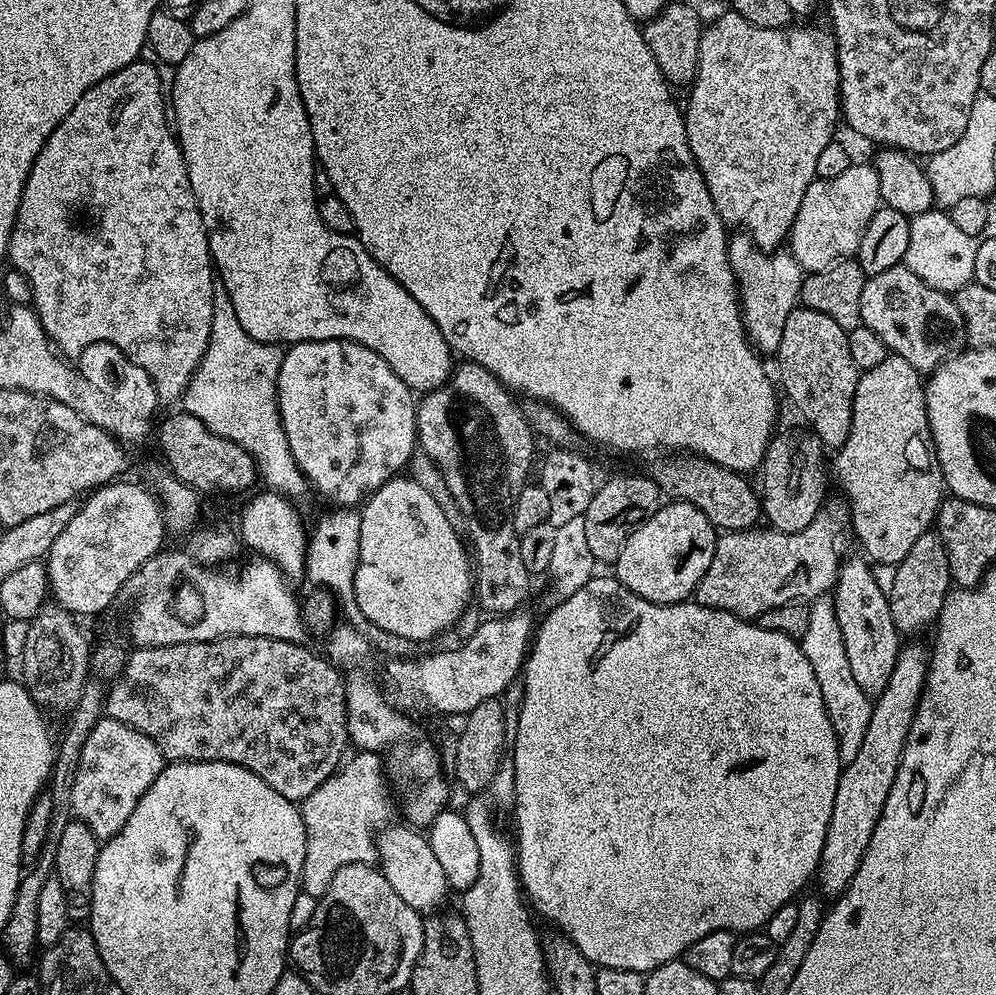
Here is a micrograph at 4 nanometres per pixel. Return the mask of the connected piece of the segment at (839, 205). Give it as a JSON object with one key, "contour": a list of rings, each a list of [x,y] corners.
{"contour":[[[853,162],[843,174],[838,174],[838,178],[813,180],[802,197],[802,206],[798,206],[787,247],[805,273],[826,270],[840,260],[855,257],[862,234],[866,234],[870,218],[874,218],[880,207],[882,201],[875,167],[871,163]]]}

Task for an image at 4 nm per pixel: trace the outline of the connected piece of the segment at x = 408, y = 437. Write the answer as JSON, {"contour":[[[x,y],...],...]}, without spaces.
{"contour":[[[311,340],[301,344],[293,344],[284,352],[281,372],[277,378],[277,406],[280,408],[282,426],[285,428],[286,439],[290,444],[290,451],[300,472],[309,485],[316,487],[332,506],[356,506],[365,498],[377,492],[385,482],[393,479],[401,470],[409,467],[410,461],[417,451],[416,439],[416,405],[412,389],[390,370],[390,366],[374,350],[349,340]]]}

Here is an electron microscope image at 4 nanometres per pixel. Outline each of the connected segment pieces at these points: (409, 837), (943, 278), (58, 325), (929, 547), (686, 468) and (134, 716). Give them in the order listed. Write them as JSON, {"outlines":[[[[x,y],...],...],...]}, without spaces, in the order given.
{"outlines":[[[[412,826],[396,827],[385,827],[379,833],[376,850],[380,873],[386,878],[386,882],[390,882],[390,886],[394,886],[394,894],[398,894],[398,898],[402,898],[406,906],[421,914],[431,913],[447,898],[448,892],[450,893],[446,874],[431,849],[427,835],[421,834]]],[[[933,208],[910,218],[910,245],[903,265],[932,289],[954,294],[974,279],[974,265],[980,240],[955,226],[947,211]]],[[[141,58],[135,64],[127,64],[122,70],[102,78],[102,82],[90,86],[90,90],[86,90],[86,94],[78,98],[78,106],[74,106],[74,110],[70,110],[66,118],[62,118],[54,134],[50,134],[38,158],[34,158],[34,166],[26,178],[8,243],[8,260],[15,271],[28,279],[32,291],[31,307],[40,320],[40,326],[65,357],[78,358],[91,344],[98,342],[112,344],[122,350],[124,356],[142,366],[142,370],[148,372],[157,389],[168,388],[169,398],[179,401],[210,342],[211,311],[214,310],[218,280],[214,275],[212,255],[208,249],[204,215],[200,213],[200,207],[194,198],[180,141],[174,135],[174,128],[166,111],[166,92],[160,88],[159,70],[155,63],[147,64],[146,60]]],[[[928,531],[914,542],[910,554],[895,565],[894,586],[886,589],[890,602],[890,618],[894,618],[894,626],[901,637],[916,638],[919,632],[933,627],[936,617],[942,610],[942,602],[953,587],[950,574],[950,562],[946,558],[946,550],[935,531]]],[[[684,454],[679,457],[681,460],[668,460],[665,464],[660,464],[654,471],[654,479],[665,493],[669,492],[669,497],[677,500],[685,500],[694,506],[698,506],[698,510],[702,510],[702,514],[706,514],[706,518],[716,529],[724,532],[743,532],[745,528],[755,528],[762,520],[762,500],[756,492],[747,484],[745,477],[739,472],[731,472],[728,468],[718,466],[712,460],[705,460],[703,456],[695,454]]],[[[227,636],[210,642],[179,644],[173,648],[131,649],[124,671],[109,687],[108,698],[104,701],[107,719],[128,724],[134,730],[146,734],[162,750],[165,761],[193,760],[194,762],[230,762],[258,774],[266,786],[278,790],[287,800],[302,802],[339,769],[345,757],[348,738],[348,711],[345,706],[345,679],[332,662],[323,655],[308,650],[304,644],[290,643],[288,640],[272,640],[268,636]]]]}

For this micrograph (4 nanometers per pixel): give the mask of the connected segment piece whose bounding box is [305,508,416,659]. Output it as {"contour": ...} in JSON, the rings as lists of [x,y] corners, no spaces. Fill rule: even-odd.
{"contour":[[[338,508],[334,513],[326,515],[320,522],[314,534],[307,541],[306,573],[308,580],[318,584],[317,587],[330,591],[339,601],[340,610],[348,618],[347,623],[362,633],[368,642],[385,656],[395,659],[411,657],[416,648],[415,643],[401,636],[390,634],[374,626],[361,612],[354,594],[354,576],[361,554],[361,518],[359,511],[352,508]],[[414,650],[414,651],[413,651]]]}

